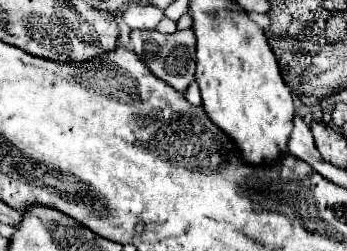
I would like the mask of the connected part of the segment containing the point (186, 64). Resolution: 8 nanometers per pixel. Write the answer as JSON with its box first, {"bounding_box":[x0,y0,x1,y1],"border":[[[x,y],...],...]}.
{"bounding_box":[130,31,196,91],"border":[[[132,31],[130,33],[132,47],[136,55],[148,65],[148,69],[168,85],[172,85],[178,91],[186,91],[186,87],[194,81],[194,69],[196,69],[196,57],[194,57],[194,43],[196,37],[192,31],[176,31],[172,35],[162,35],[158,31]]]}

